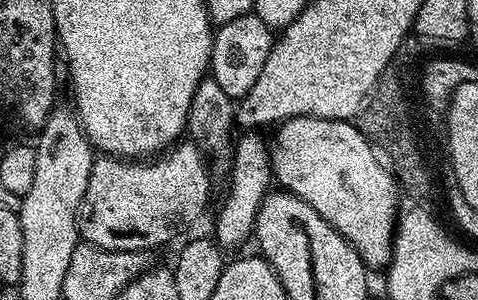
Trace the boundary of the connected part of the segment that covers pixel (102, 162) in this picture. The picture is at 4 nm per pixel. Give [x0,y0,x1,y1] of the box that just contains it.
[79,142,212,252]

